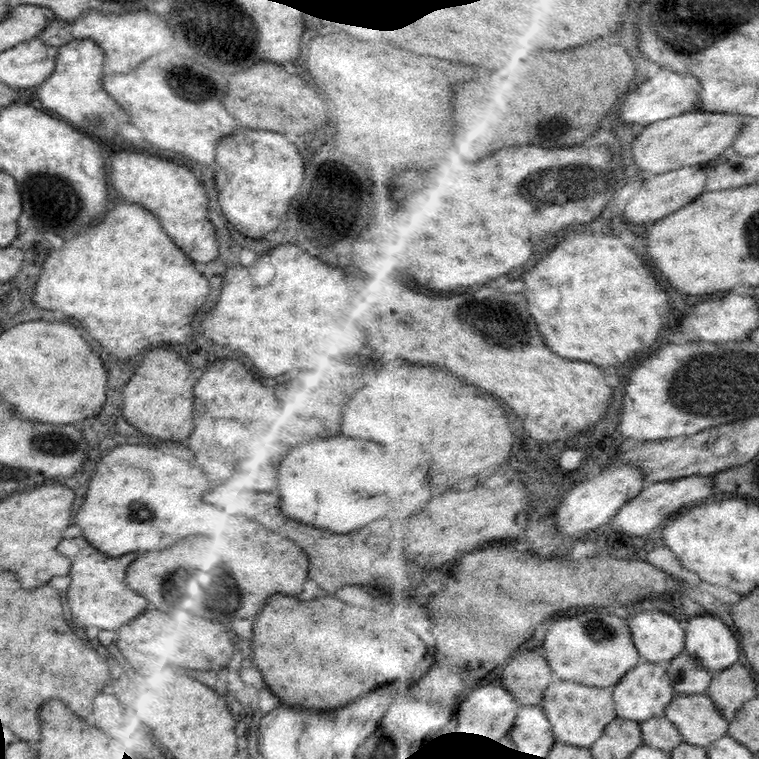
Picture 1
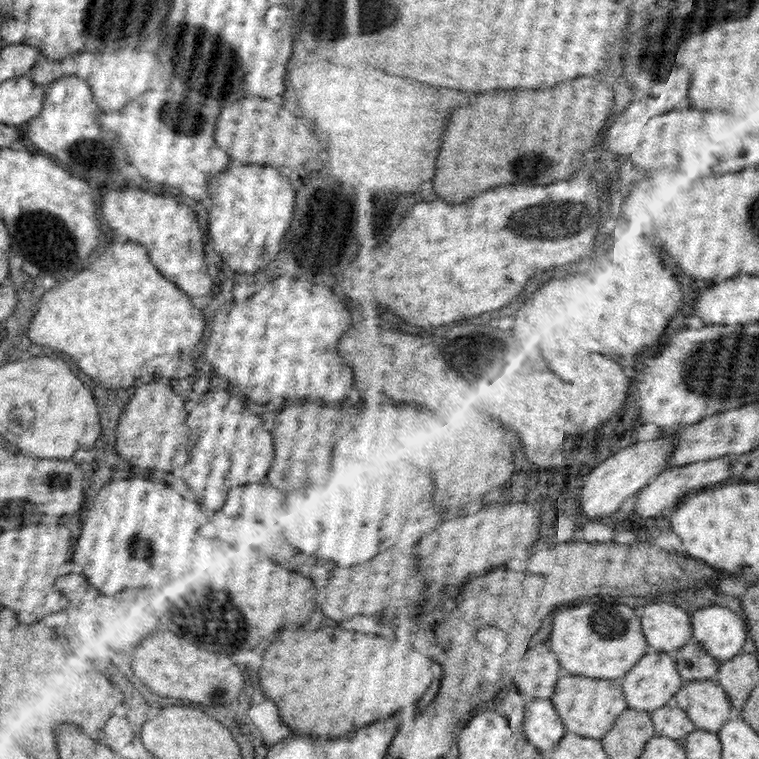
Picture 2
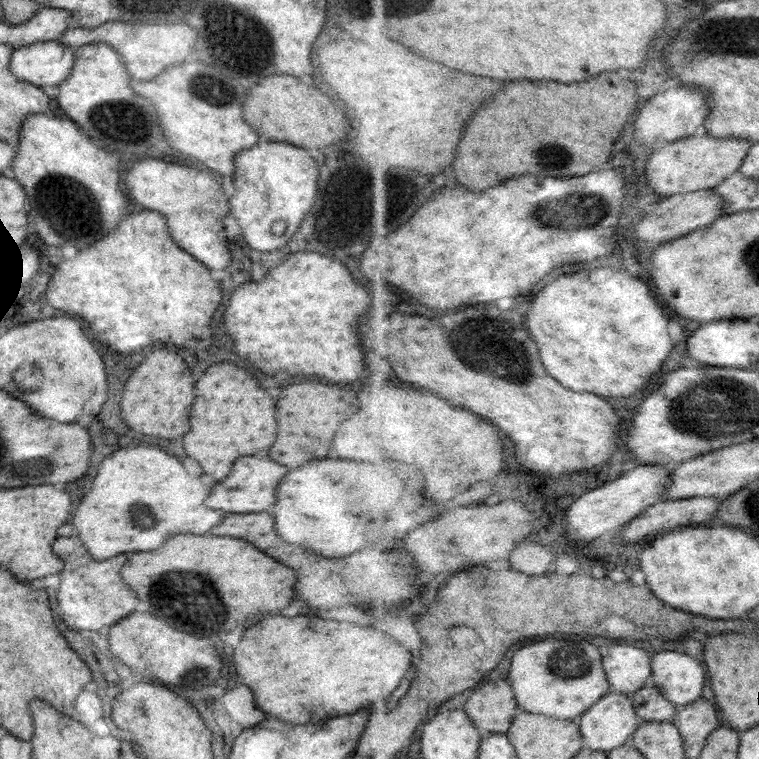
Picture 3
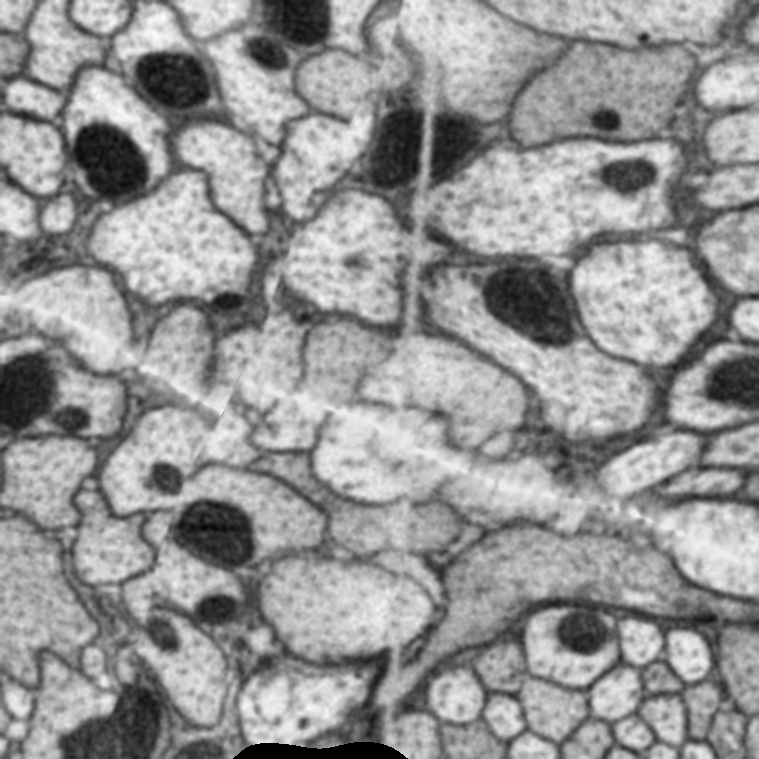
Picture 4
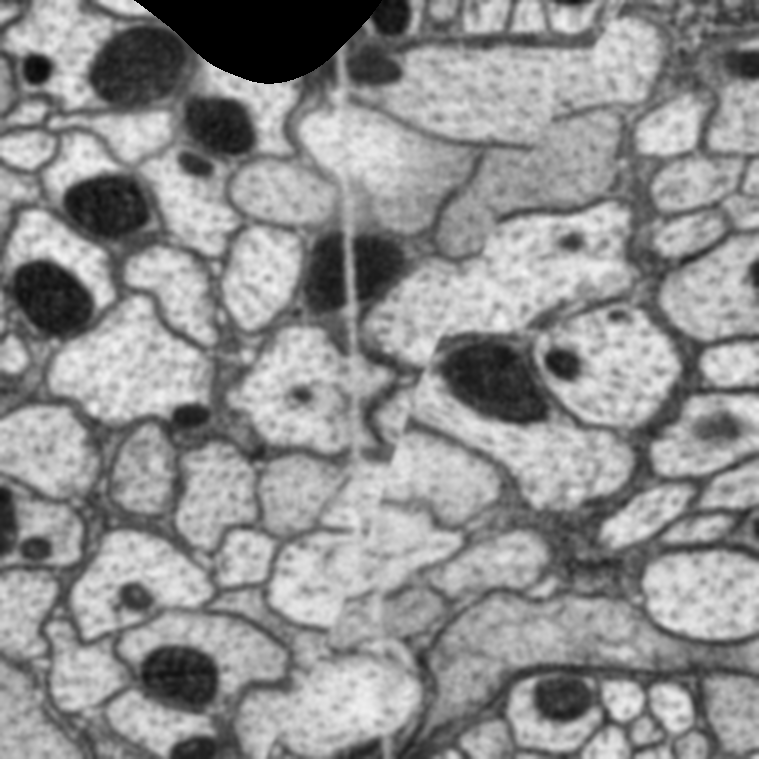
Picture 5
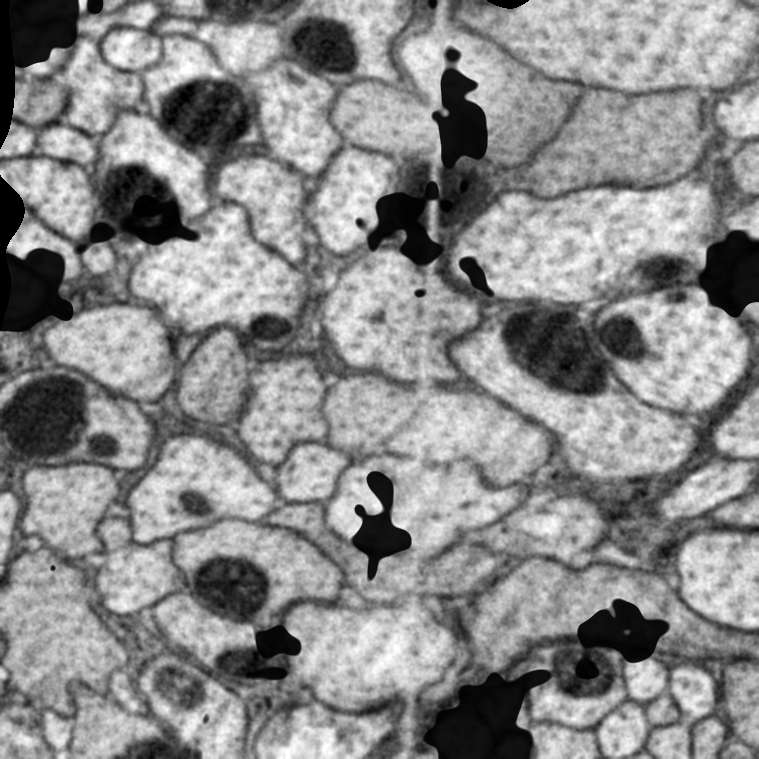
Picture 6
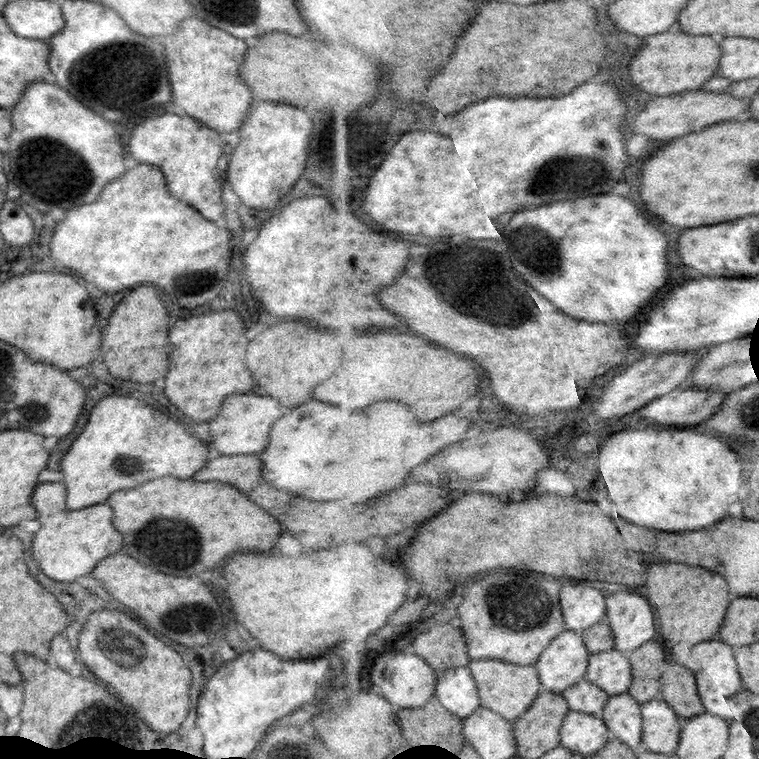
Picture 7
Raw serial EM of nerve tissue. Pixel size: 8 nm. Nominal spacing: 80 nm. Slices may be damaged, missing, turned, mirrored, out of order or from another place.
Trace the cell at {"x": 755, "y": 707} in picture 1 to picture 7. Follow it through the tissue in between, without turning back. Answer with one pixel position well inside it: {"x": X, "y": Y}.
{"x": 680, "y": 688}

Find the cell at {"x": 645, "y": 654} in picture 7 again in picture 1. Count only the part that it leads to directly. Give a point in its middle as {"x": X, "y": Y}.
{"x": 733, "y": 688}

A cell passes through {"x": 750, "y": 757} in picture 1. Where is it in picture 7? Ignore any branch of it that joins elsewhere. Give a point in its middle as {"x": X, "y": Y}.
{"x": 663, "y": 727}

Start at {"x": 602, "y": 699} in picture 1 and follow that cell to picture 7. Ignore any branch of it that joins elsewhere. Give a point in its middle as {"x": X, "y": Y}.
{"x": 510, "y": 689}

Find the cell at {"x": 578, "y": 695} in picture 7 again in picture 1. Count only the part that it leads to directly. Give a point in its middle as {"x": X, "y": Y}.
{"x": 660, "y": 733}

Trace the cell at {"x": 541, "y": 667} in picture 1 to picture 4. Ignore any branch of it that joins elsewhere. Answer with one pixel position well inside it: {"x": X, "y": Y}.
{"x": 503, "y": 669}

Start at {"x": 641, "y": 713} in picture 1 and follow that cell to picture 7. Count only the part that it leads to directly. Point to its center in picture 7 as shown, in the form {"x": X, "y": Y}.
{"x": 565, "y": 665}

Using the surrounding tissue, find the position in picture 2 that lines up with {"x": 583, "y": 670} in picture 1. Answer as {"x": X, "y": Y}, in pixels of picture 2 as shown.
{"x": 597, "y": 661}

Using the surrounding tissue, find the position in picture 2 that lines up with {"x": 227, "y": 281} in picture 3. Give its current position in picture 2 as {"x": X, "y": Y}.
{"x": 217, "y": 308}

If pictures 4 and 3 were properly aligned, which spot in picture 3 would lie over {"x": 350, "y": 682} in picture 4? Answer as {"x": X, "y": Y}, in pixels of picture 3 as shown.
{"x": 337, "y": 736}

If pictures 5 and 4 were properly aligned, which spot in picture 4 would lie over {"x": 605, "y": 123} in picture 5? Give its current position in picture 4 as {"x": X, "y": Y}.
{"x": 679, "y": 62}

